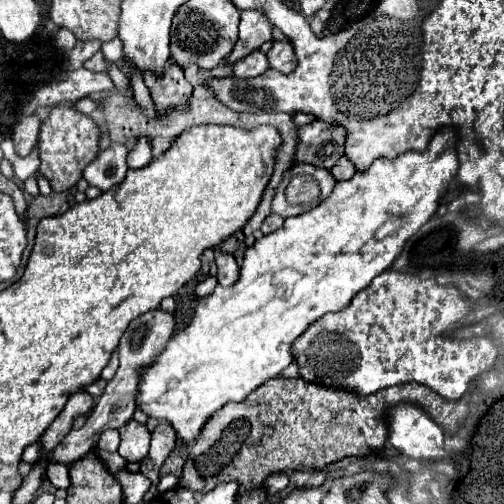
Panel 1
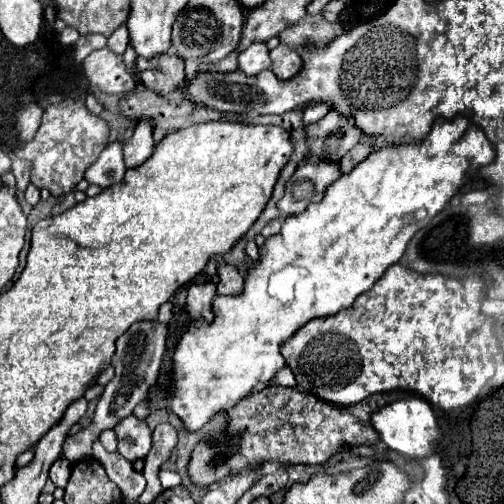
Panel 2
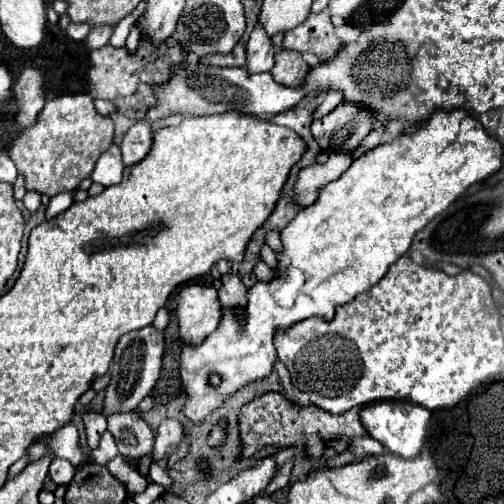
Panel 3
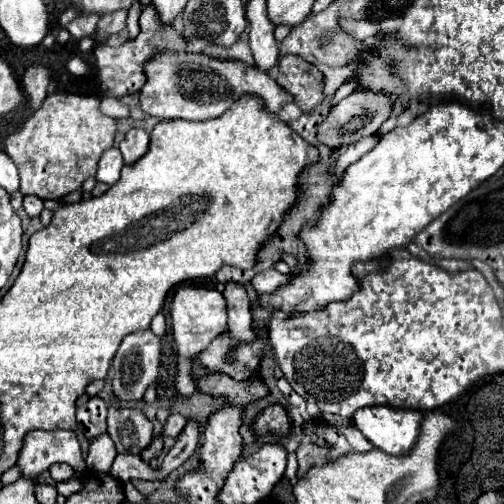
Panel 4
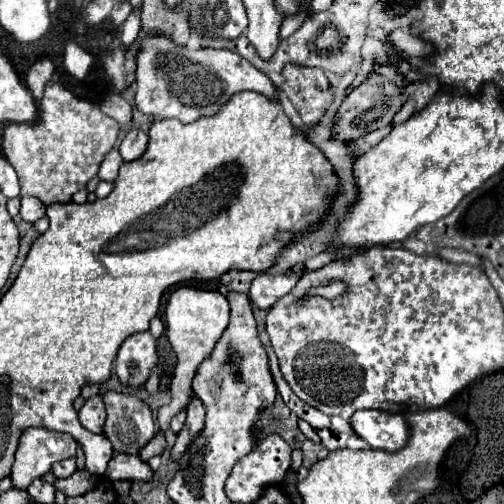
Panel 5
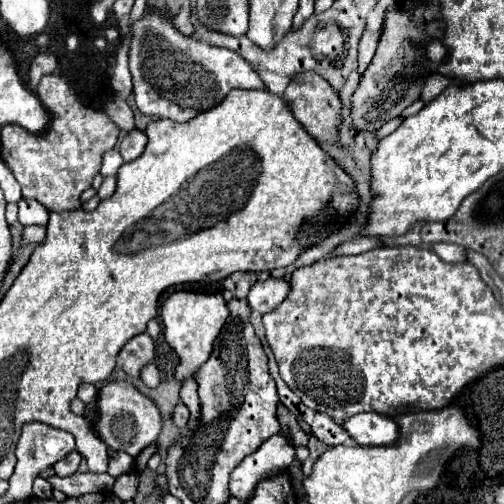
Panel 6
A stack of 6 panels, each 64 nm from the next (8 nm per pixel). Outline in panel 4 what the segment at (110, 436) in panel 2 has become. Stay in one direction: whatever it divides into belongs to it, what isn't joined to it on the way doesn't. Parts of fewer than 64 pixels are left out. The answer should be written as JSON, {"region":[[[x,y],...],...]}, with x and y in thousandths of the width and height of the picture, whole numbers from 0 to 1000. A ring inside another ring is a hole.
{"region":[[[214,859],[190,867],[190,873],[179,877],[179,897],[171,909],[171,925],[179,933],[194,933],[194,937],[214,937],[226,909],[230,909],[230,889],[218,873]]]}

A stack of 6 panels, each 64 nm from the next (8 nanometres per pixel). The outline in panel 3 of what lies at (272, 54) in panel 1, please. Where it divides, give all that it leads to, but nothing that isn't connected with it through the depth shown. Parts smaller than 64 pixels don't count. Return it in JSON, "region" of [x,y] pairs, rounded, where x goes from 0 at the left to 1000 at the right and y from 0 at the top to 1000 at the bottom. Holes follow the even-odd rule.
{"region":[[[552,99],[544,111],[548,127],[540,135],[540,151],[548,163],[563,167],[563,171],[595,171],[603,163],[603,151],[615,139],[615,127],[599,115],[595,103],[579,103],[579,99]]]}

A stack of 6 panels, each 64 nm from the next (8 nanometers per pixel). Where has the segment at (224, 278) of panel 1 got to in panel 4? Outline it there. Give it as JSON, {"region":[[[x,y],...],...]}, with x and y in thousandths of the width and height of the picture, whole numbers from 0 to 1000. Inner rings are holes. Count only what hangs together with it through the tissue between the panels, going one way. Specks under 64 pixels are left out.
{"region":[[[448,560],[444,591],[452,599],[452,659],[464,675],[500,679],[500,623],[496,623],[496,595],[488,571],[468,560]]]}

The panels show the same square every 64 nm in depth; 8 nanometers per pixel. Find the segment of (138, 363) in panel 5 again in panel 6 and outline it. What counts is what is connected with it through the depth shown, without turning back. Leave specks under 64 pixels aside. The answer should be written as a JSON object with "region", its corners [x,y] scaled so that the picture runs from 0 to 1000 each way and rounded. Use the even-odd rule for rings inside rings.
{"region":[[[290,659],[274,663],[246,683],[234,706],[242,714],[242,734],[262,750],[278,750],[278,734],[306,714],[306,675]]]}

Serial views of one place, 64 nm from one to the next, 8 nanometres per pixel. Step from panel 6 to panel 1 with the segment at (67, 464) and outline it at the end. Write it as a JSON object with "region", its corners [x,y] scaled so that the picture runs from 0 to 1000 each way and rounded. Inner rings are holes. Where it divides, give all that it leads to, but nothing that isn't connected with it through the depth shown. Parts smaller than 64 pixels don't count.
{"region":[[[99,921],[99,929],[91,929],[91,948],[103,956],[107,968],[131,972],[139,964],[139,944],[135,944],[131,921]]]}

